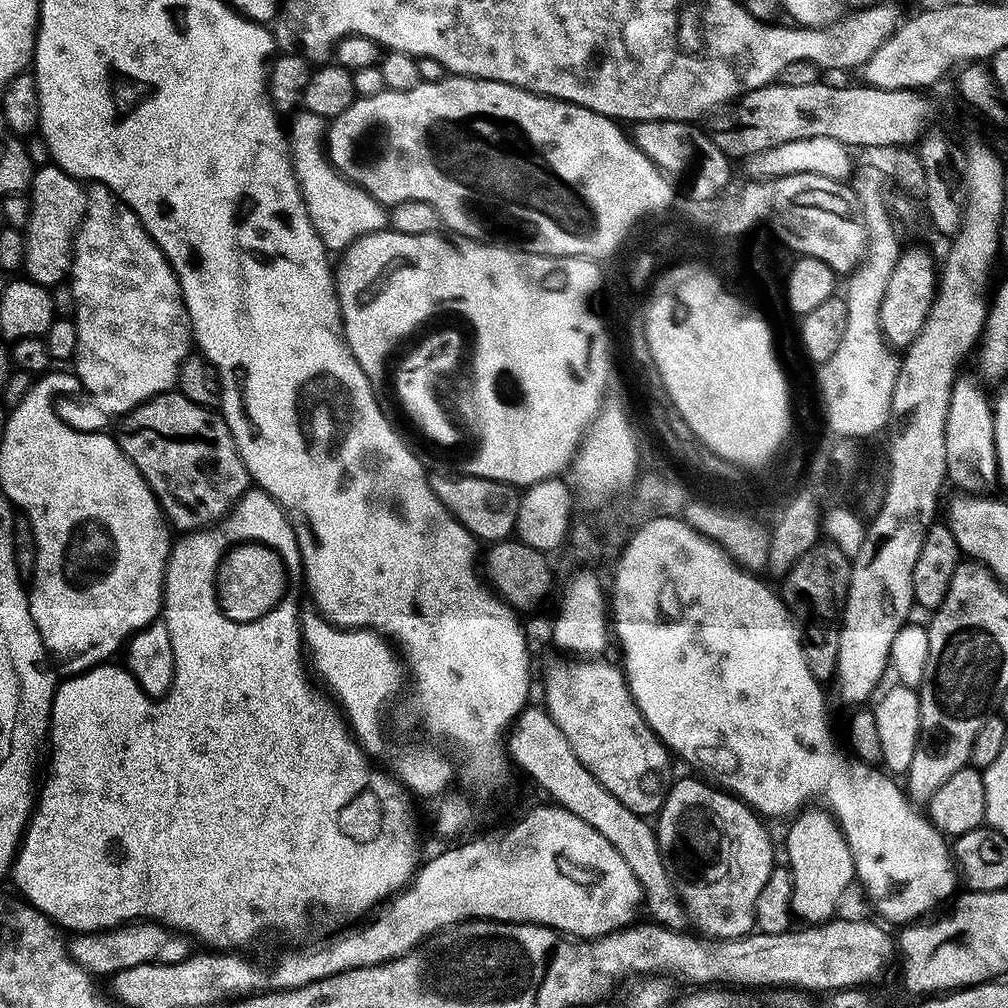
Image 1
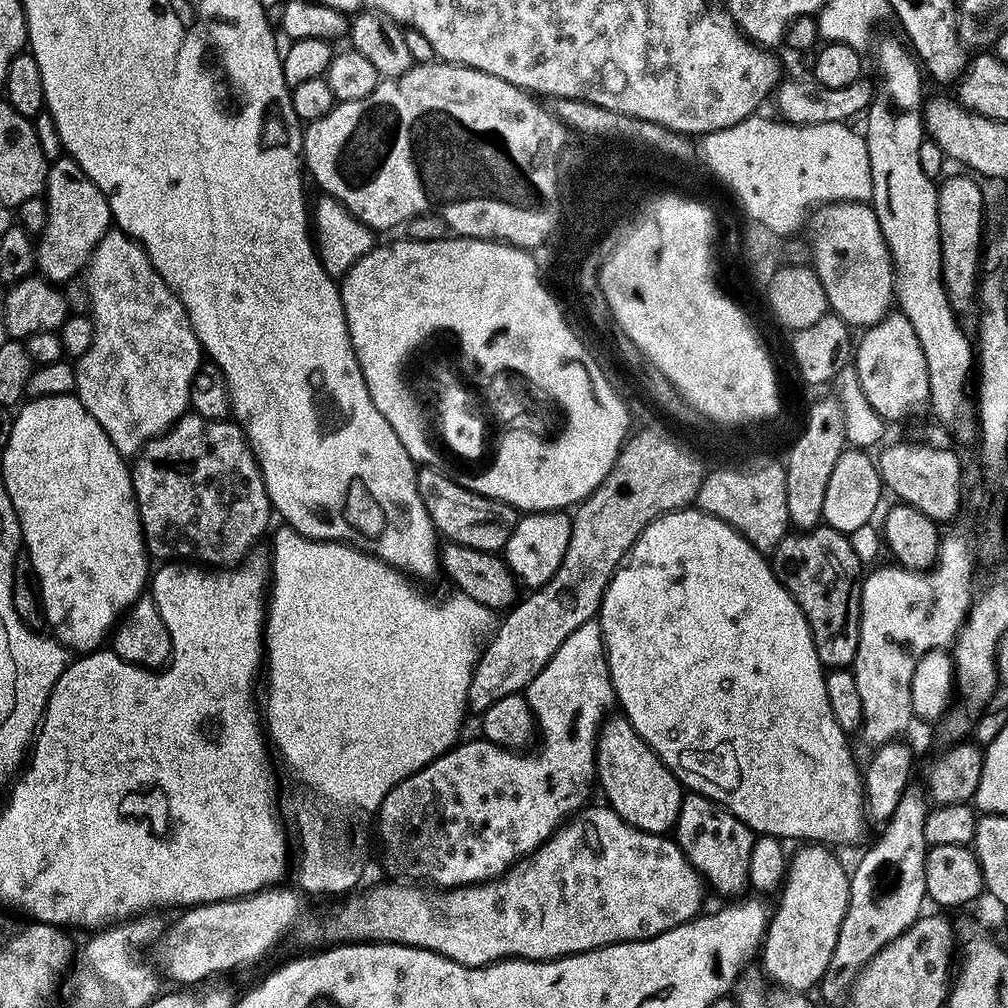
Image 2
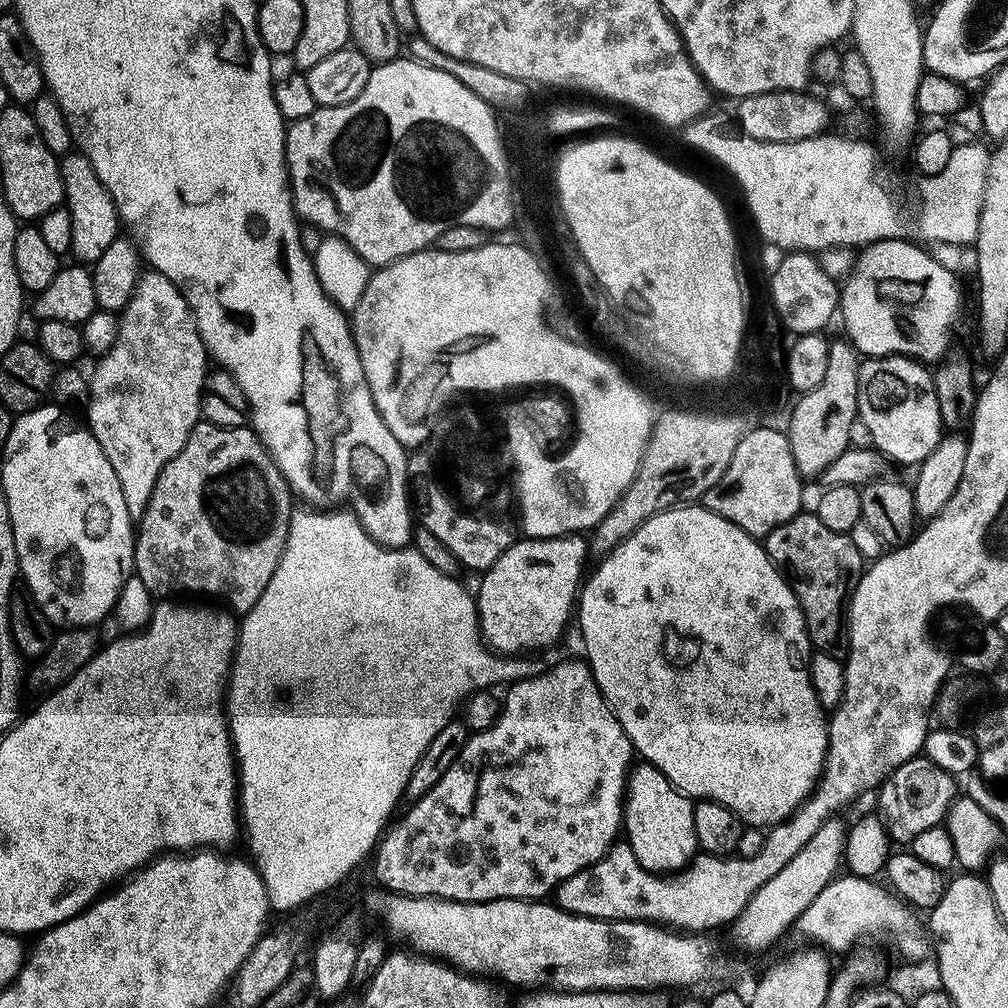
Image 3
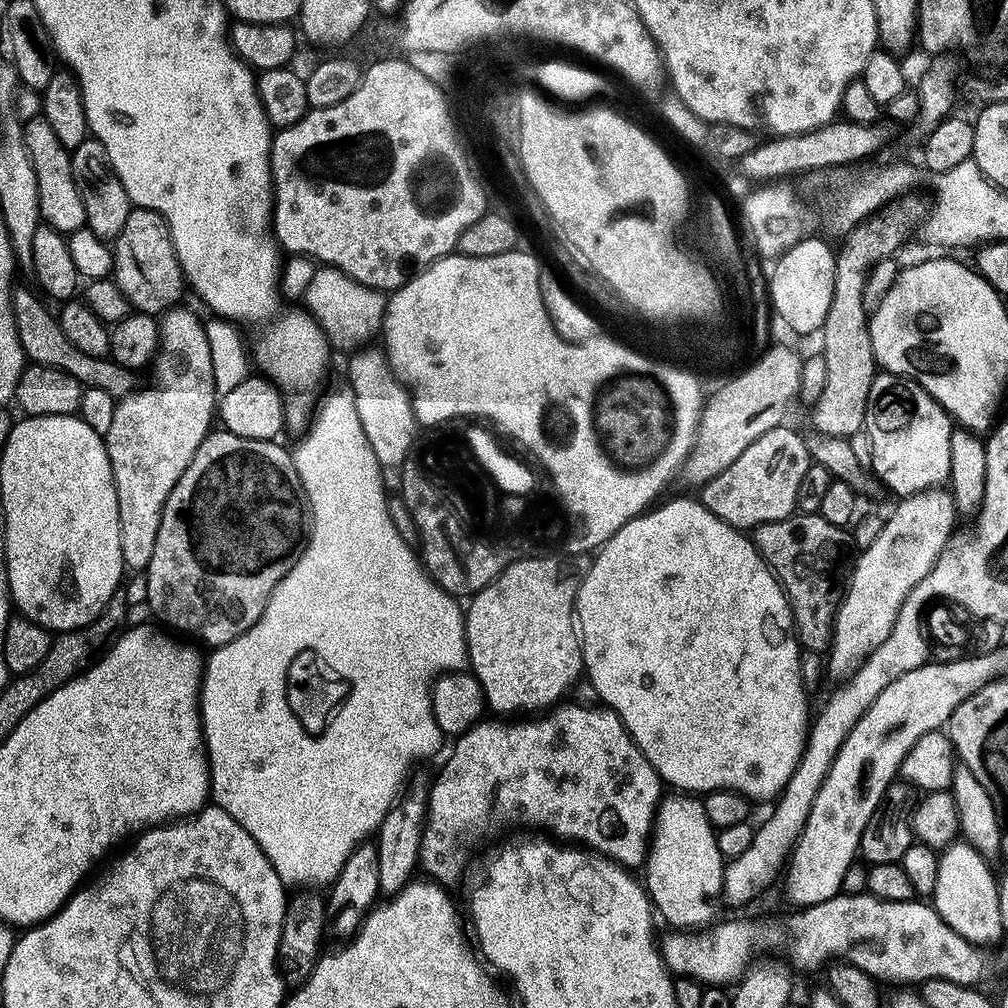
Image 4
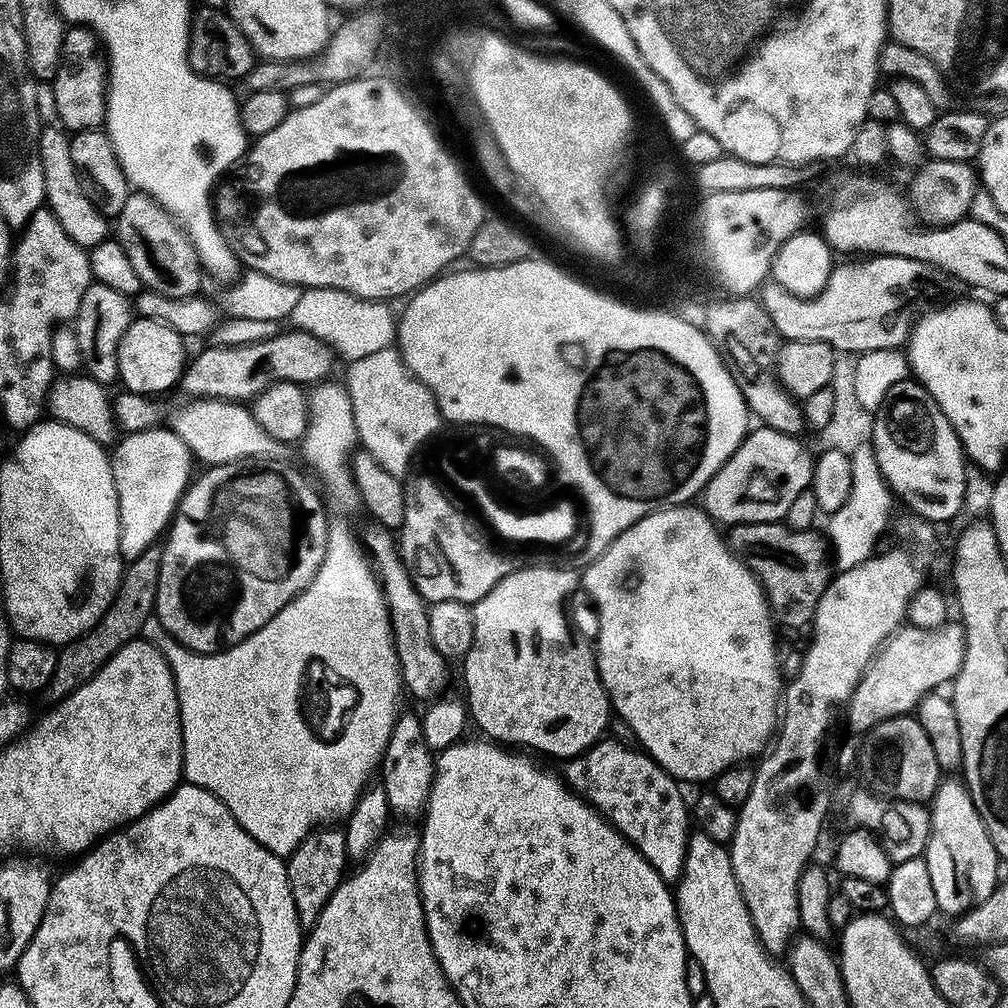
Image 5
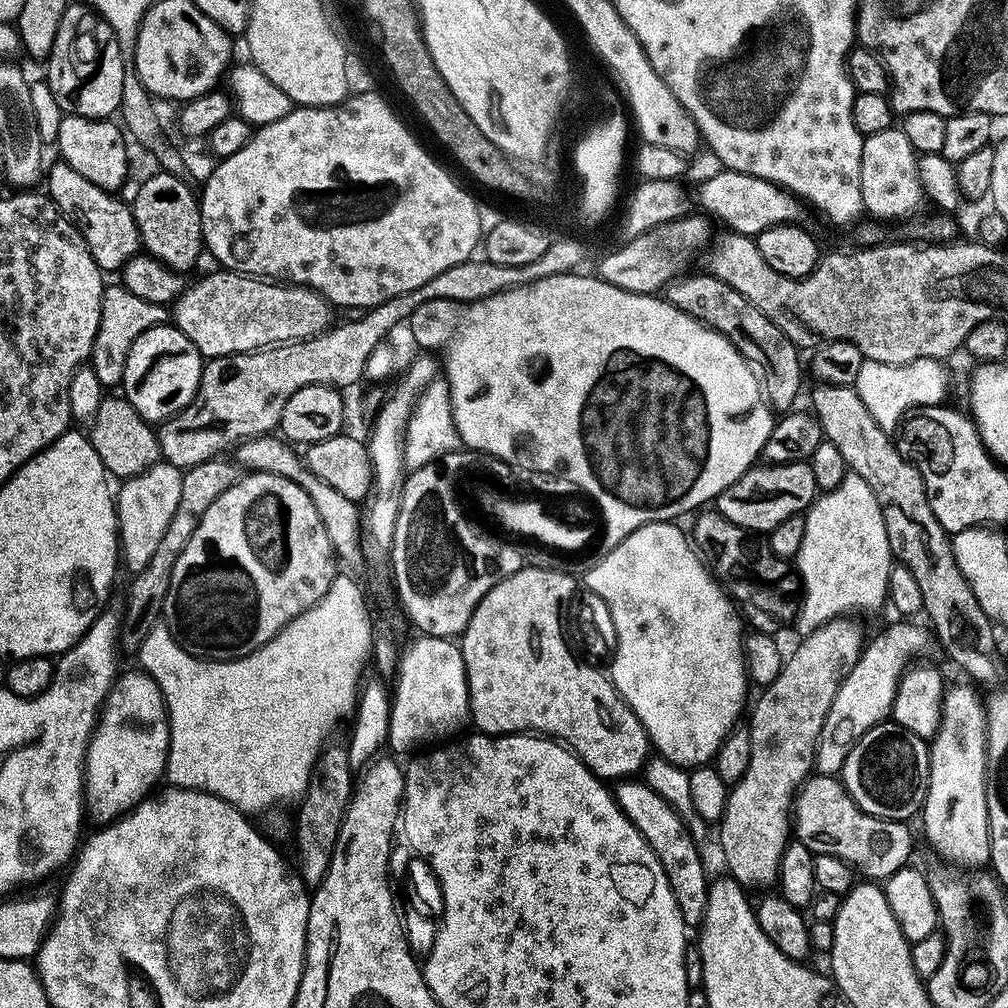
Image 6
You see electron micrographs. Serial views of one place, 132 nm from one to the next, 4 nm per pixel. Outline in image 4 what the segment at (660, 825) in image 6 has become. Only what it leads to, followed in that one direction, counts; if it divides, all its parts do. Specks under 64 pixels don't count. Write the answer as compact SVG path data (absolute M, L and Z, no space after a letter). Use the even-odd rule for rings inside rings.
M569 702L561 703L559 706L553 707L551 710L545 711L543 714L537 715L535 718L524 718L521 724L503 724L503 719L500 718L492 718L496 720L488 720L489 718L481 719L480 723L475 724L473 728L468 728L461 736L455 737L454 743L456 744L452 748L452 753L448 756L448 761L445 762L444 765L440 768L440 773L436 776L436 782L434 778L434 783L429 787L428 790L428 804L427 804L427 816L424 819L423 824L423 832L421 834L421 842L420 842L420 855L419 855L419 867L422 869L424 867L423 875L425 877L431 878L436 881L437 884L441 886L449 886L448 884L452 884L456 879L459 878L460 875L464 872L464 867L468 864L468 844L472 844L475 840L480 840L483 836L488 836L491 832L500 832L504 828L504 824L529 824L529 829L532 830L540 830L536 828L545 828L545 833L551 834L553 837L559 838L564 842L571 842L576 846L583 846L593 852L599 852L602 856L608 856L612 859L612 861L616 864L623 864L625 868L629 870L636 870L636 867L643 865L648 858L648 846L652 838L652 822L656 819L656 808L660 804L662 799L662 791L660 792L660 788L662 789L662 781L658 773L654 770L654 766L650 766L650 762L646 758L646 754L642 754L642 750L638 745L632 741L632 735L629 734L624 729L624 724L618 718L618 714L612 711L611 708L607 706L599 706L600 708L591 708L588 704L568 704Z

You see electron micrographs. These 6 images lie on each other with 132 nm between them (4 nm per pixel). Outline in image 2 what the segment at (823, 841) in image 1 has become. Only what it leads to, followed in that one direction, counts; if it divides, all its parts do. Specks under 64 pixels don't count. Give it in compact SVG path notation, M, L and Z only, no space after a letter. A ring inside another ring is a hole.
M812 842L796 857L791 857L786 868L786 879L779 893L780 905L774 908L768 921L768 930L764 933L762 956L764 952L764 966L762 972L769 981L777 984L777 989L787 990L789 993L807 993L808 988L815 989L826 974L826 966L830 966L830 954L834 954L834 946L838 942L838 930L842 926L842 918L846 918L848 909L848 878L849 869L840 865L835 851Z

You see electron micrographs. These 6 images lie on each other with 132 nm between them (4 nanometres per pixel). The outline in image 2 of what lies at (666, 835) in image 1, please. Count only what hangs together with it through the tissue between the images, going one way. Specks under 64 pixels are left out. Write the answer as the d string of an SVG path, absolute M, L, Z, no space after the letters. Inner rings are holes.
M688 794L681 799L676 827L674 829L676 845L684 852L694 870L702 877L705 885L720 896L736 898L743 888L749 887L750 850L756 836L751 828L735 816L733 812L708 799L707 796Z

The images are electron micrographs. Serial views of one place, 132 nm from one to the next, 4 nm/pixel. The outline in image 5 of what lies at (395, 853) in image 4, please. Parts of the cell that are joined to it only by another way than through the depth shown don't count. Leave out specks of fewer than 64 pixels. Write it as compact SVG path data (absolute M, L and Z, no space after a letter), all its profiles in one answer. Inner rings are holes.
M408 710L403 711L391 731L390 742L387 743L380 767L380 783L386 790L388 808L393 817L417 819L423 815L435 772L435 755L425 745L421 717Z

